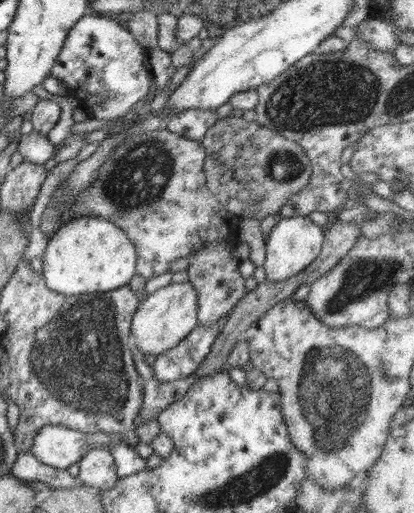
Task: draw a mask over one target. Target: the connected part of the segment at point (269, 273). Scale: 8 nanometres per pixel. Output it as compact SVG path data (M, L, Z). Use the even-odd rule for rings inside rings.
M307 216L294 218L277 218L277 223L271 229L270 236L265 242L266 255L263 267L268 281L284 281L302 272L321 252L325 228L318 226Z

